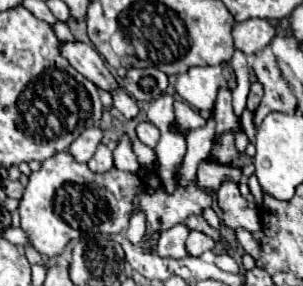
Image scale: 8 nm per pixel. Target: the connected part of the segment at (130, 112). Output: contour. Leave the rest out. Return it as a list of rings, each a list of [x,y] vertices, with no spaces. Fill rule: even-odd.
[[[118,90],[118,94],[112,94],[112,98],[114,98],[114,108],[120,110],[128,120],[138,116],[138,104],[124,90]]]

